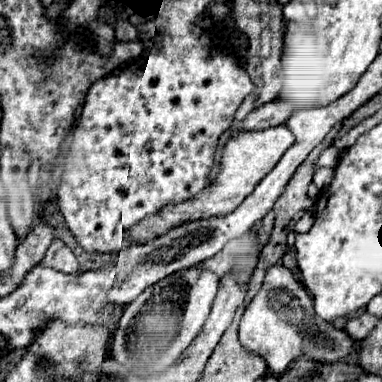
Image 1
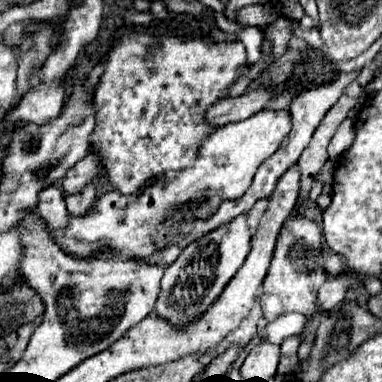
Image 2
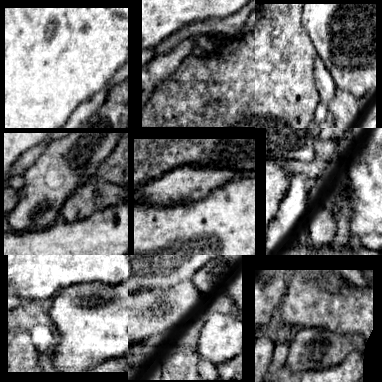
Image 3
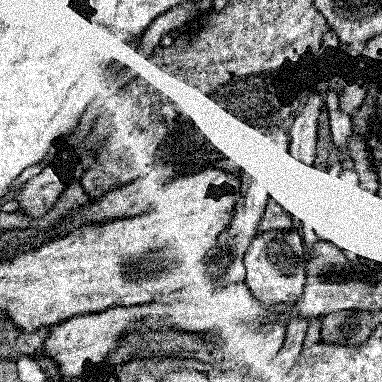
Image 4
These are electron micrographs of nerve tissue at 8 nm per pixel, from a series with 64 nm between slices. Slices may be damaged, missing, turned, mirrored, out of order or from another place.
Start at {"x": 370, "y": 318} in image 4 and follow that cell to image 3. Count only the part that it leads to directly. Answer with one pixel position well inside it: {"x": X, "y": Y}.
{"x": 314, "y": 348}

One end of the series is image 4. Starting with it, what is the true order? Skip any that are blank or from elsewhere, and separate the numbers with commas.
4, 3, 2, 1

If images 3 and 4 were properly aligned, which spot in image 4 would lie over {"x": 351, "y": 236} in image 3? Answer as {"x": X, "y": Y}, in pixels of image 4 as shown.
{"x": 347, "y": 256}

